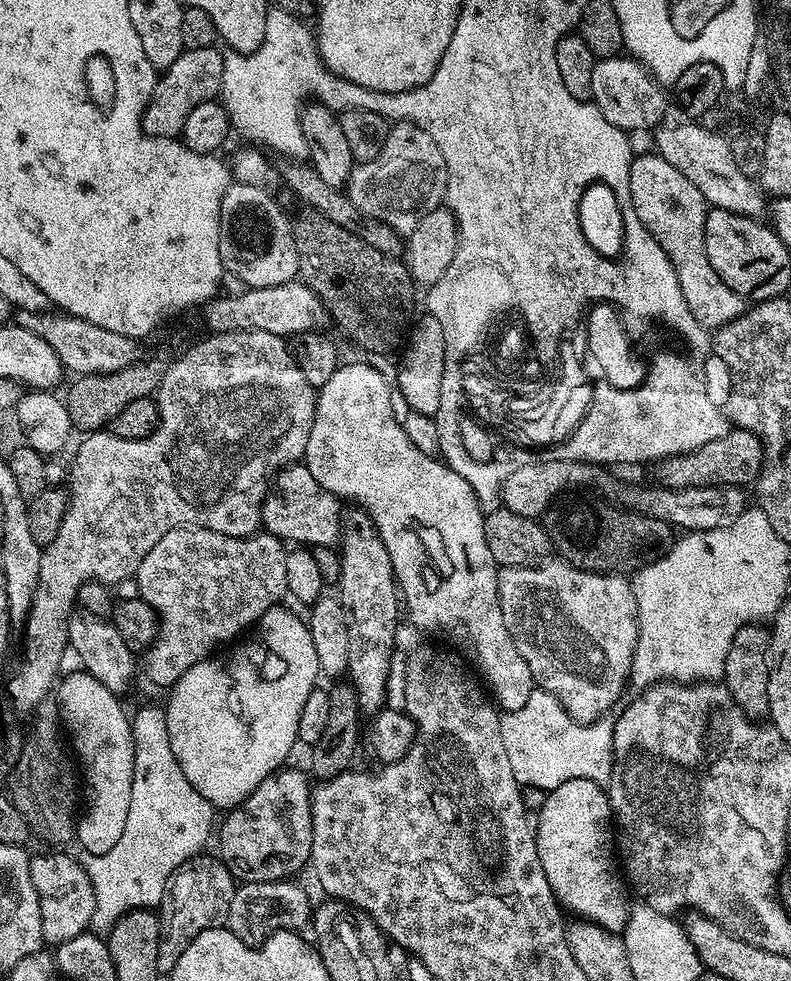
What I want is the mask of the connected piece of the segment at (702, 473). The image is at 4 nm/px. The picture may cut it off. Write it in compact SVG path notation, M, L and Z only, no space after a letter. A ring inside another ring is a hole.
M733 427L724 436L692 452L665 456L655 465L659 483L665 488L705 488L706 486L734 486L744 488L755 485L762 470L764 447L750 430Z

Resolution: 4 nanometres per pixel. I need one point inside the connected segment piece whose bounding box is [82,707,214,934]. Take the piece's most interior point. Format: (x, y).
(169, 822)

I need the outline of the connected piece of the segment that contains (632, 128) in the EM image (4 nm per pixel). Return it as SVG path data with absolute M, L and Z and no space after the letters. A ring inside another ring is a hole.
M631 55L606 56L596 61L591 103L596 105L606 122L618 126L624 132L635 134L643 128L652 130L665 119L663 91L665 89L656 77Z

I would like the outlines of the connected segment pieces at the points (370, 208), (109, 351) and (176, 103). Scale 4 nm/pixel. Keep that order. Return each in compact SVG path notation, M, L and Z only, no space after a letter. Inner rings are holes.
M401 120L389 127L386 146L378 158L353 167L346 181L346 195L361 216L407 234L416 229L422 217L444 204L447 177L446 162L442 150L434 146L434 138L409 120Z
M59 310L17 311L14 320L19 327L42 338L42 342L46 342L46 346L50 346L58 354L65 369L76 376L109 376L112 372L121 372L126 370L126 366L137 363L137 341L126 334L114 334L114 330L102 330L102 326L94 326L94 322L86 322L77 316L67 315Z
M215 47L185 50L169 68L165 68L159 73L152 91L152 97L148 99L148 104L144 107L142 128L148 135L179 137L184 131L186 114L190 114L190 110L194 110L194 106L198 106L207 100L216 100L219 97L220 87L222 86L224 56L221 53L216 53L216 51Z

